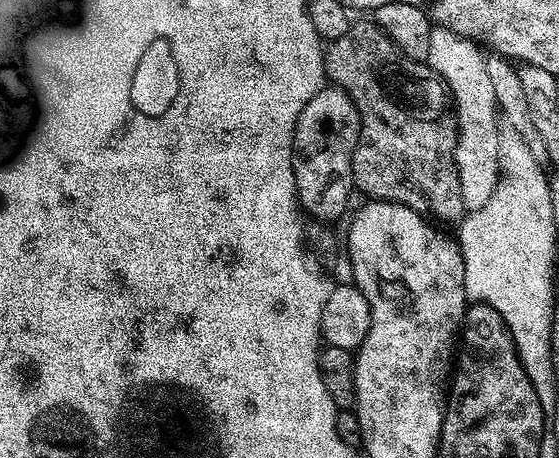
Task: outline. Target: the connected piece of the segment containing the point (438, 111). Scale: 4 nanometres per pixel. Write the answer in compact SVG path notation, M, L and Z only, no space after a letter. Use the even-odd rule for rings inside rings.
M371 19L364 25L356 24L344 37L326 46L323 68L326 80L334 88L344 89L359 112L359 146L351 156L351 180L358 192L360 189L368 193L368 198L377 201L404 205L436 222L458 222L463 216L463 203L454 163L455 114L448 88L439 74L426 63L412 68L399 48Z

